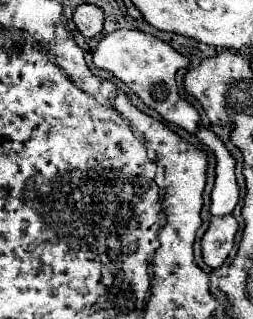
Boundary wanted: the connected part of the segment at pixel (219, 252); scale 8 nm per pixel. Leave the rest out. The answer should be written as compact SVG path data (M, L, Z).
M225 215L225 217L211 217L211 223L201 239L201 247L203 247L203 261L209 267L221 267L221 263L227 259L231 247L233 247L233 239L237 233L237 221L233 215Z

